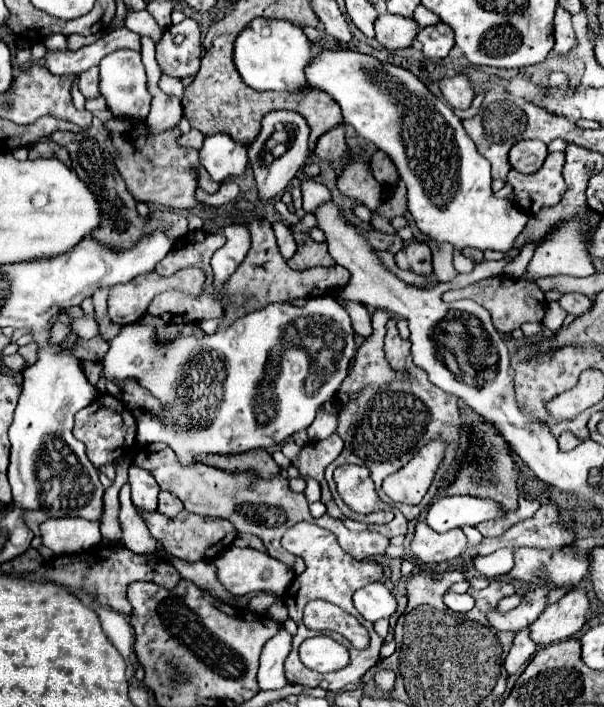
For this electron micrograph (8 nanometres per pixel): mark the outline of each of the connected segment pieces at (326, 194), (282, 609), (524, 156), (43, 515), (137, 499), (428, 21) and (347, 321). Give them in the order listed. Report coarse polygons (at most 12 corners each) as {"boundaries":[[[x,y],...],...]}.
{"boundaries":[[[311,178],[301,180],[303,210],[313,214],[331,192]],[[277,600],[267,614],[283,624],[287,616],[287,606],[283,600]],[[521,140],[509,162],[523,174],[537,172],[547,158],[541,140]],[[25,510],[23,520],[37,536],[39,524],[49,516],[45,510]],[[129,468],[137,512],[155,512],[159,486],[139,468]],[[423,4],[415,10],[417,24],[433,26],[439,20],[437,14],[429,12]],[[333,296],[203,338],[121,328],[106,391],[137,378],[165,424],[137,442],[273,448],[337,394],[357,350]]]}

